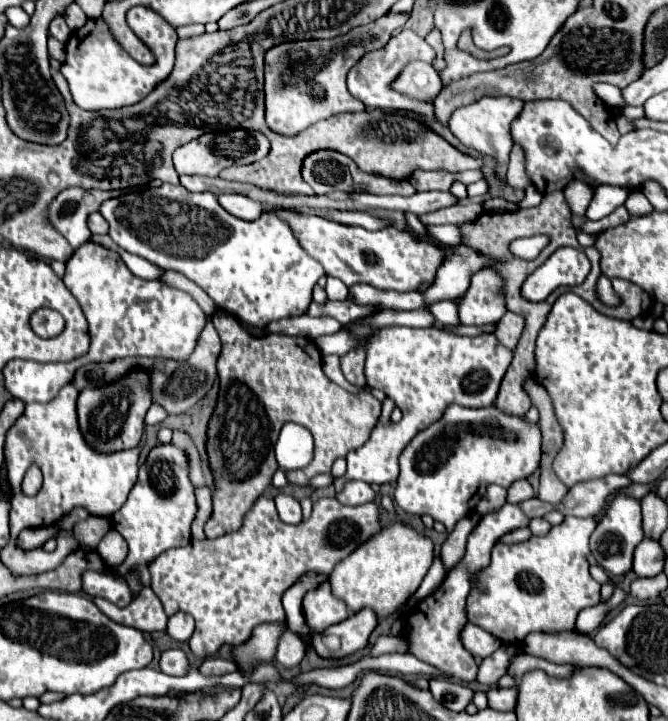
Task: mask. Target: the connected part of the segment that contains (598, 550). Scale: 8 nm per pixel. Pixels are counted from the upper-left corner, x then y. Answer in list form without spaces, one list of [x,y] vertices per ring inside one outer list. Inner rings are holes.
[[[619,493],[611,507],[607,509],[603,521],[597,525],[597,529],[591,535],[591,553],[597,559],[597,565],[601,565],[611,575],[623,575],[631,571],[633,567],[633,551],[643,541],[643,527],[641,527],[641,505],[639,499]]]

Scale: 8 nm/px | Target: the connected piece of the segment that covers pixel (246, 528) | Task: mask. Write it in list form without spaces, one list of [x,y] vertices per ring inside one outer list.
[[[265,497],[259,499],[249,517],[239,531],[215,539],[197,541],[193,539],[189,547],[169,549],[161,553],[153,563],[149,563],[151,573],[151,589],[161,599],[165,613],[185,611],[195,619],[195,631],[189,639],[189,647],[199,657],[209,657],[217,653],[223,645],[239,647],[249,641],[253,629],[261,623],[283,623],[285,611],[281,605],[283,593],[295,585],[303,575],[317,573],[317,575],[331,575],[333,567],[353,553],[361,541],[367,541],[373,533],[379,531],[379,511],[375,503],[365,503],[357,507],[341,505],[337,499],[319,499],[313,503],[313,513],[309,519],[301,521],[299,525],[285,525],[275,509],[273,499]]]

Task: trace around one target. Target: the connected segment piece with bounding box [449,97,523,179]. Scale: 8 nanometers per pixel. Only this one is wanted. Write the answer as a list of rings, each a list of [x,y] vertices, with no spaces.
[[[483,97],[475,103],[457,107],[449,117],[449,127],[459,137],[459,141],[463,145],[479,151],[485,157],[495,157],[499,161],[497,173],[499,173],[501,179],[505,179],[509,153],[511,153],[511,147],[513,147],[511,123],[521,115],[521,111],[523,111],[521,99],[515,99],[515,97]]]

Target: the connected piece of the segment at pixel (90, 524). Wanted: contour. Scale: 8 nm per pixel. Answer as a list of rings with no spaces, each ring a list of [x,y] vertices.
[[[87,517],[85,521],[77,523],[73,527],[73,535],[79,543],[83,545],[89,545],[89,547],[97,547],[97,543],[103,539],[103,535],[111,529],[111,525],[103,519],[103,517]]]

